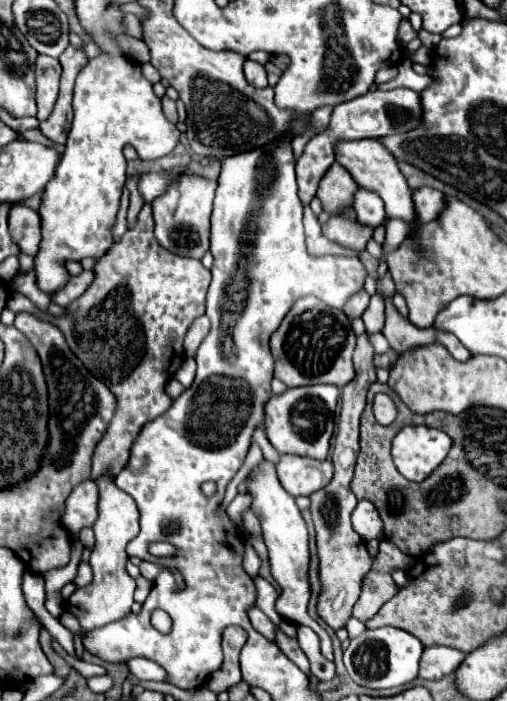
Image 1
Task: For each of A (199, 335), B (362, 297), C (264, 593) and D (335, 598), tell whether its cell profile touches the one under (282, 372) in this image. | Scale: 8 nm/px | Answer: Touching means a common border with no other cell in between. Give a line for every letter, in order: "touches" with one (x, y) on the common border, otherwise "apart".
A: apart
B: touches (346, 315)
C: apart
D: touches (353, 365)

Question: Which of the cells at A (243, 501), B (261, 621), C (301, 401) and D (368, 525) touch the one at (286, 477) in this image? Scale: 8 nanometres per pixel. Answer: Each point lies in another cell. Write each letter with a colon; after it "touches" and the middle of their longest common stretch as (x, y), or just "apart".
A: apart
B: apart
C: touches (305, 455)
D: apart

